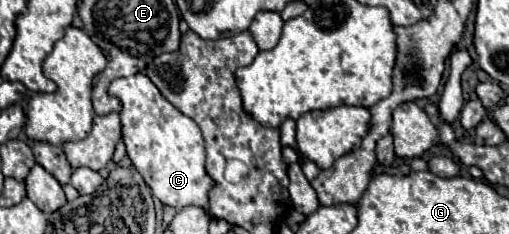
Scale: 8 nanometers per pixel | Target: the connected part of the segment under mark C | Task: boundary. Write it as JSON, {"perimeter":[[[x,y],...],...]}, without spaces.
{"perimeter":[[[144,74],[130,78],[116,78],[110,88],[110,96],[122,102],[122,140],[126,154],[132,160],[136,172],[146,180],[152,194],[172,208],[184,206],[208,206],[208,190],[214,184],[204,170],[204,140],[198,124],[178,112]]]}

